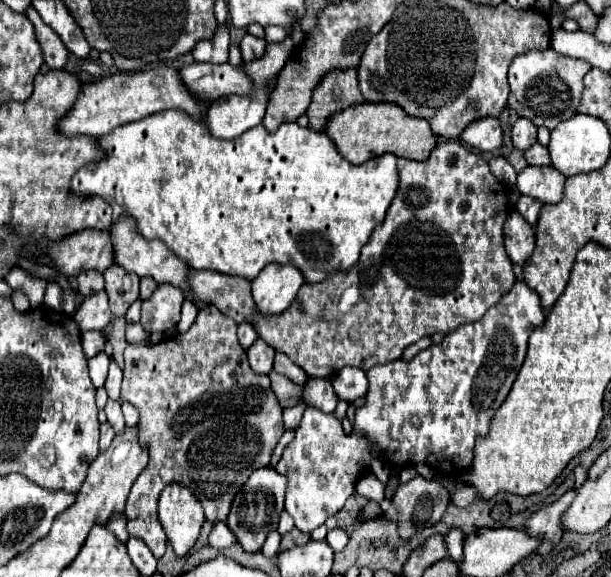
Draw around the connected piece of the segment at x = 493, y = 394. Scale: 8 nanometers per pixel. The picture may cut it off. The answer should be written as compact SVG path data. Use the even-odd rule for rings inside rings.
M519 281L499 303L495 303L493 307L487 309L487 313L485 313L485 317L481 317L481 321L475 321L473 325L461 325L461 329L457 329L457 333L445 335L445 339L443 339L439 345L431 345L431 347L419 351L411 361L399 361L399 359L397 359L397 361L391 361L389 365L377 365L377 367L369 369L369 371L367 371L367 379L369 379L371 385L369 385L367 405L361 407L361 409L357 409L357 421L355 421L351 433L345 433L345 431L343 431L341 421L339 421L333 413L321 413L321 411L317 411L317 409L307 407L305 413L303 413L303 419L301 419L301 423L299 423L299 427L297 427L295 439L285 447L285 451L283 451L281 459L279 459L279 463L275 465L275 471L281 473L281 475L285 475L285 477L289 479L289 489L287 489L287 497L285 497L285 509L287 509L287 513L295 519L297 529L301 529L301 531L305 531L305 533L311 533L315 527L323 525L329 517L333 517L337 511L341 511L343 505L345 505L345 501L349 499L349 485L355 487L355 481L361 479L363 475L367 475L367 473L371 471L371 463L373 463L375 459L381 459L381 461L387 461L387 463L389 463L389 461L391 461L391 453L395 453L395 451L407 453L409 459L411 459L411 463L425 463L429 467L448 476L449 473L451 473L452 477L458 477L461 473L465 473L465 471L471 467L471 463L473 463L473 447L475 447L475 441L477 441L479 437L487 437L489 427L491 427L491 421L493 421L497 409L499 409L501 403L507 399L509 389L513 387L513 383L515 383L515 379L517 379L517 373L519 373L519 369L521 369L521 365L523 365L523 359L525 359L525 353L527 353L527 341L529 341L531 331L533 331L537 325L543 325L543 321L545 321L545 311L543 311L543 307L541 307L539 295L537 295L533 289L529 289L527 283ZM371 447L375 447L377 453L373 453Z

